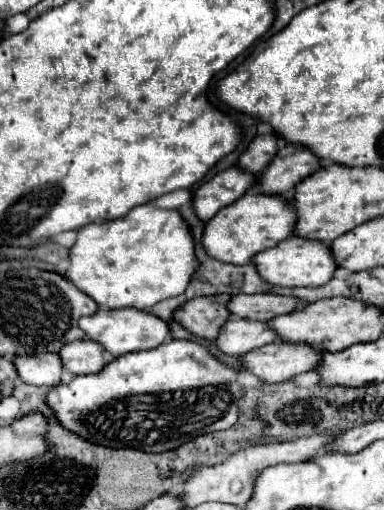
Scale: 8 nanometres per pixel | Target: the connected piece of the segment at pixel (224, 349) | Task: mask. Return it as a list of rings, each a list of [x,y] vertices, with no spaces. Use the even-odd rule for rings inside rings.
[[[233,317],[221,327],[221,331],[215,339],[215,347],[223,355],[239,357],[239,355],[253,351],[257,347],[263,347],[271,341],[277,341],[277,335],[269,333],[263,321]]]

